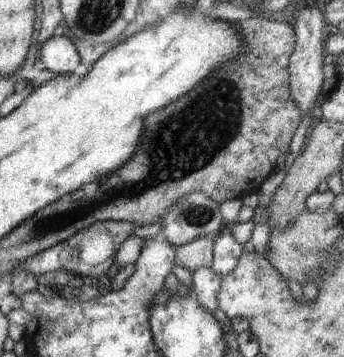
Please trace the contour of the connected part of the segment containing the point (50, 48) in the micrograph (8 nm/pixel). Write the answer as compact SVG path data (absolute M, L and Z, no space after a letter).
M54 35L42 45L40 66L45 66L47 72L70 74L80 63L79 52L68 37Z

